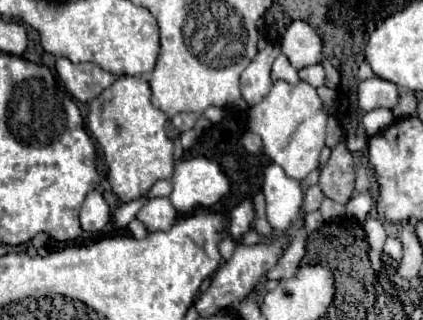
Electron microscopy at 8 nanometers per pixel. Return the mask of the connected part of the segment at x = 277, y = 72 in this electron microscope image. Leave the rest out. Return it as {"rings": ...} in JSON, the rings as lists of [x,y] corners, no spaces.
{"rings":[[[279,56],[279,58],[273,62],[271,78],[273,78],[273,80],[287,80],[287,82],[291,82],[291,84],[299,82],[297,70],[287,62],[287,58],[285,58],[285,56]]]}

